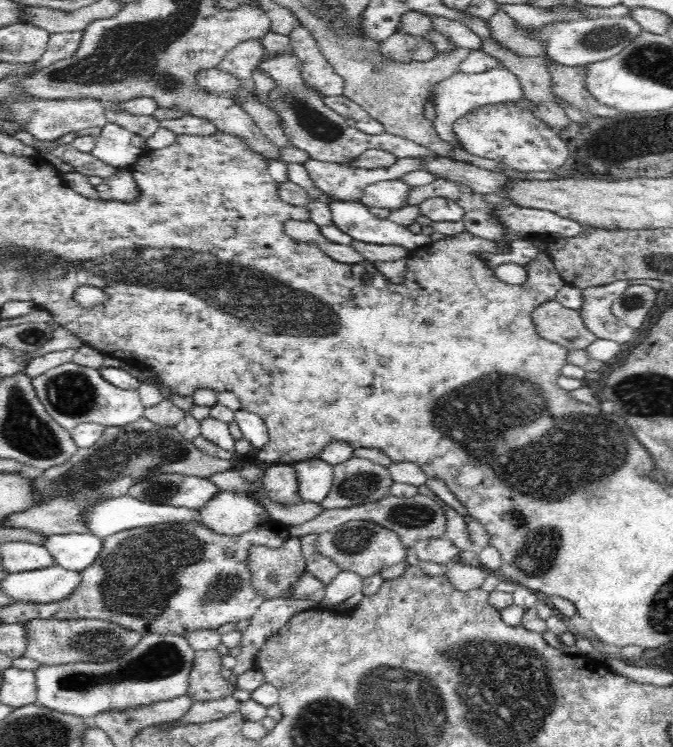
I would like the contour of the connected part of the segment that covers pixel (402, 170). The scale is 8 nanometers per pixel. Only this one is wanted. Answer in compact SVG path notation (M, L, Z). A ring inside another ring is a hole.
M421 157L399 158L392 166L383 169L356 168L354 166L348 166L347 164L322 162L313 158L309 158L304 163L304 166L311 178L311 184L307 187L312 192L314 190L320 190L324 194L327 194L329 198L343 200L344 202L360 202L363 190L375 182L380 180L396 180L404 176L404 174L412 172L412 170L423 169Z

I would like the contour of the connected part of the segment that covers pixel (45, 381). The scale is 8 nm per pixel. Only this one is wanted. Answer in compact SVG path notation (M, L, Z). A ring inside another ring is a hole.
M74 361L48 369L32 379L38 399L60 426L71 431L82 423L117 427L132 424L145 413L138 390L123 390L106 381L98 367L80 366Z

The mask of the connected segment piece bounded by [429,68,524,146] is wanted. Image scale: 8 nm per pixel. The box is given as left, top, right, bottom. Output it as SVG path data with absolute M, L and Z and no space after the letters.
M502 68L488 69L474 74L466 74L458 70L442 82L439 82L435 87L432 87L429 92L429 100L433 102L436 113L433 120L436 133L438 133L440 139L458 146L457 138L453 131L453 124L459 118L478 107L518 101L524 98L522 90L521 82L517 80L517 77Z

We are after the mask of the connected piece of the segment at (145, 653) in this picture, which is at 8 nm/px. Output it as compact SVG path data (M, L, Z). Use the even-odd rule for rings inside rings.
M148 633L123 657L108 662L71 662L36 668L38 702L50 710L91 719L102 712L124 712L186 694L195 650L178 634Z

